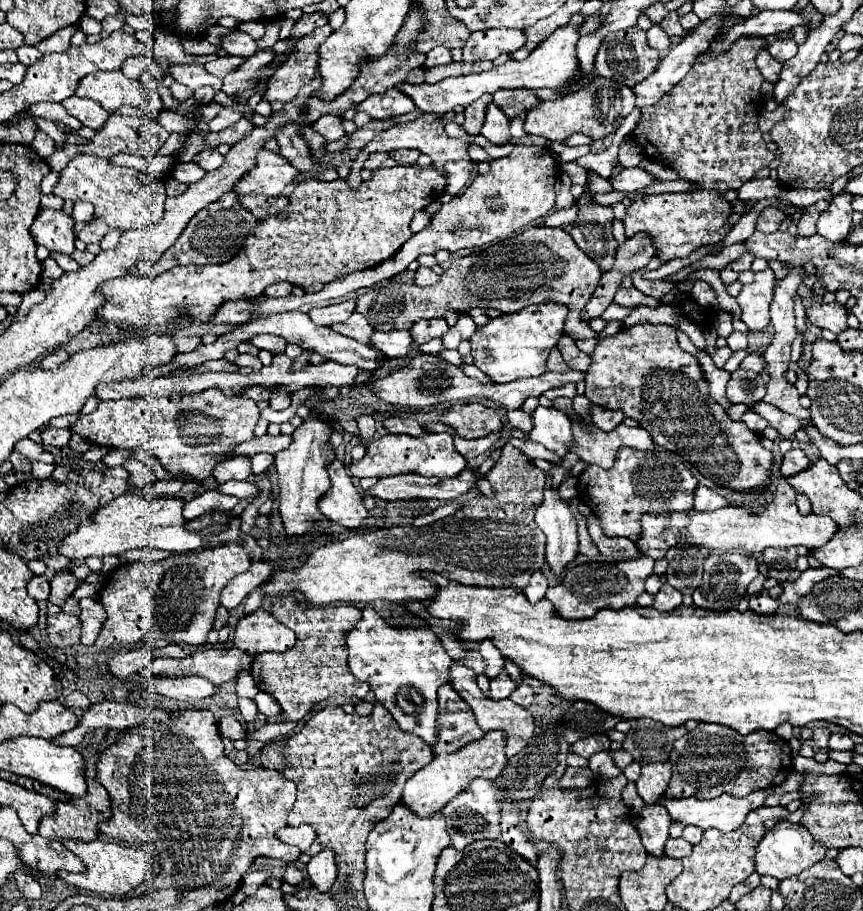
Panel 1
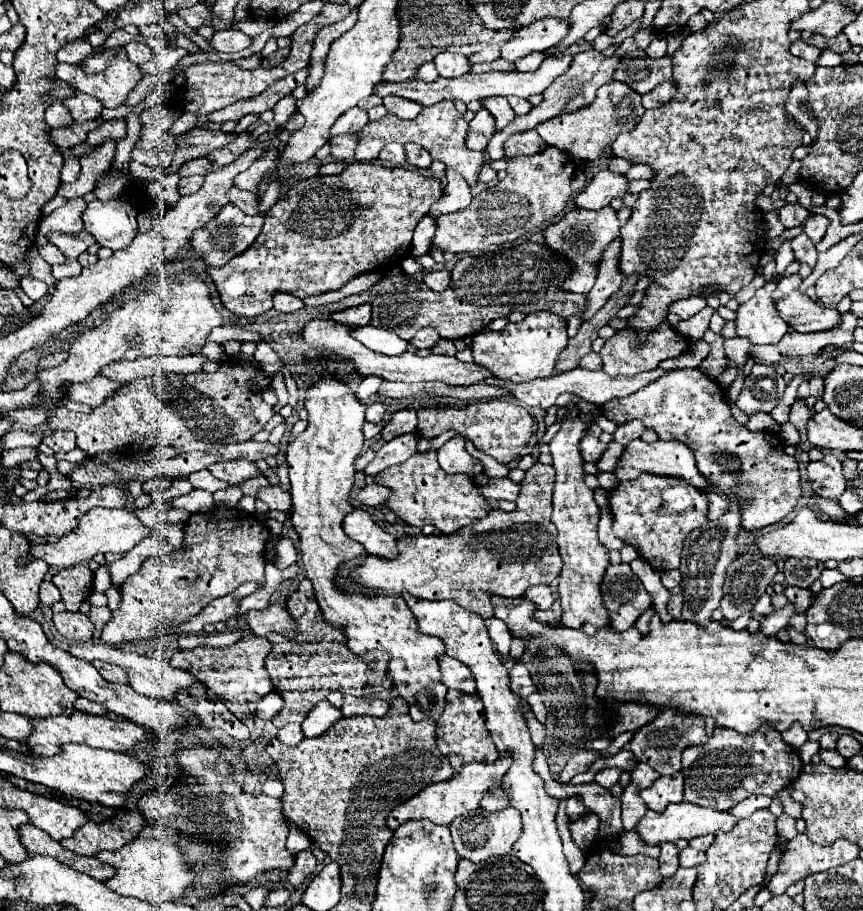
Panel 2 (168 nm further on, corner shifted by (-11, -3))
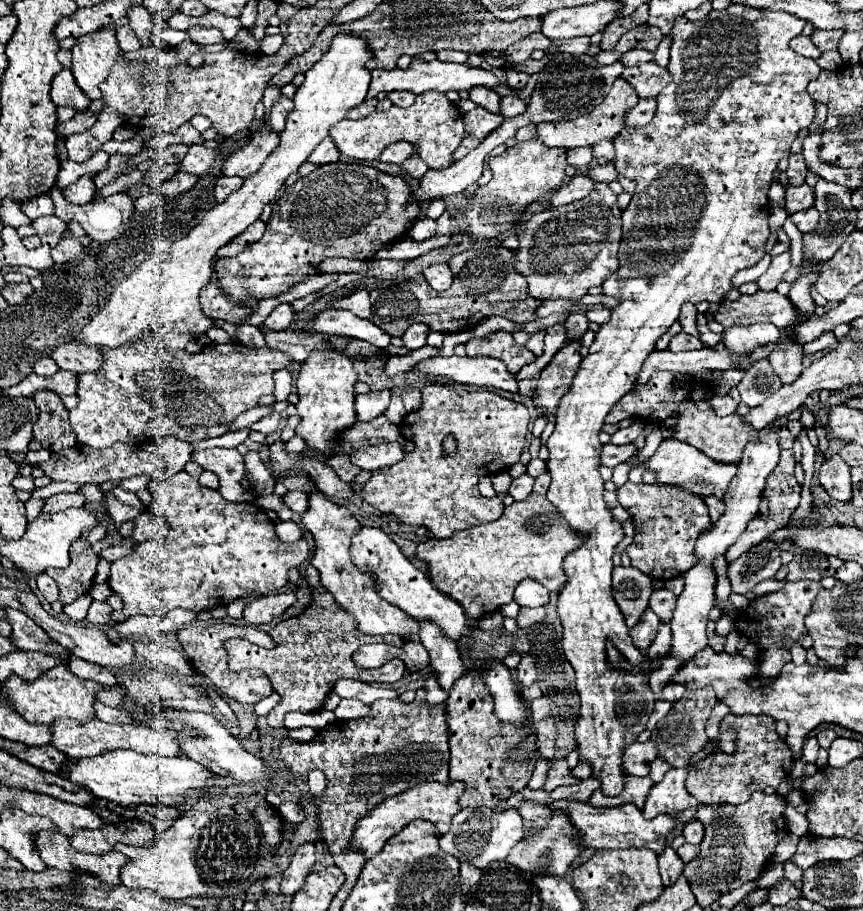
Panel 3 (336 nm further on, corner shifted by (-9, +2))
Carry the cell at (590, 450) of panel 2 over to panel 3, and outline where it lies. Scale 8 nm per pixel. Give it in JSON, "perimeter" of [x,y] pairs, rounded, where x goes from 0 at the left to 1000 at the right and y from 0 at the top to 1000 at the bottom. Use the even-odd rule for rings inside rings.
{"perimeter":[[[700,487],[698,492],[698,498],[695,498],[695,505],[698,505],[698,512],[705,512],[705,514],[714,514],[716,509],[730,505],[732,501],[739,498],[739,492],[735,487],[730,490],[711,490],[711,487]]]}

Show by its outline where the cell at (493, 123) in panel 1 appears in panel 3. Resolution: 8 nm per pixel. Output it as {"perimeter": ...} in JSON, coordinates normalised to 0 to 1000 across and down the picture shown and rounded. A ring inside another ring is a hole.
{"perimeter":[[[545,97],[545,110],[568,123],[577,123],[579,105],[570,97]]]}

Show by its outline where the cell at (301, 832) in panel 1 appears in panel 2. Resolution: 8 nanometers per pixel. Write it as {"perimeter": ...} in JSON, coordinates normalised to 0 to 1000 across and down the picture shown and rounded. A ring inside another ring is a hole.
{"perimeter":[[[359,932],[348,934],[348,936],[343,939],[343,950],[341,950],[338,956],[334,958],[334,969],[336,969],[338,974],[348,974],[350,967],[364,956],[364,952],[366,952],[366,941],[362,939],[362,934],[359,934]]]}

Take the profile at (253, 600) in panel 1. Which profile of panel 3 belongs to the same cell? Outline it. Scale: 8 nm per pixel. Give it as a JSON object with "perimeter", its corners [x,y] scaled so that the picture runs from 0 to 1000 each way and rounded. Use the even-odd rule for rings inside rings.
{"perimeter":[[[322,573],[320,575],[320,586],[327,595],[343,595],[345,591],[350,591],[350,580],[343,573]]]}

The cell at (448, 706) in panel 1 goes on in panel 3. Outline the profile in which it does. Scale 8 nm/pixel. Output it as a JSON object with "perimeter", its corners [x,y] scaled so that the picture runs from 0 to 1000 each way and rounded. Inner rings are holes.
{"perimeter":[[[545,735],[526,749],[517,777],[521,799],[521,858],[540,861],[531,883],[535,887],[572,887],[591,872],[610,865],[619,843],[586,839],[586,825],[591,825],[591,821],[596,821],[605,808],[600,808],[600,799],[591,799],[591,795],[577,795],[577,790],[572,790],[572,768],[568,768],[568,760],[563,760],[563,751],[559,751],[554,735]]]}

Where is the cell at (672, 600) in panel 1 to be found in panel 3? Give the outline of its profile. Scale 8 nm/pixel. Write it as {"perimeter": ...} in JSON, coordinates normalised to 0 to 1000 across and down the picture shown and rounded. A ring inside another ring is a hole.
{"perimeter":[[[772,645],[760,648],[753,656],[753,670],[765,678],[765,683],[774,685],[779,672],[783,667],[783,659],[786,659],[786,654],[779,648],[772,648]]]}

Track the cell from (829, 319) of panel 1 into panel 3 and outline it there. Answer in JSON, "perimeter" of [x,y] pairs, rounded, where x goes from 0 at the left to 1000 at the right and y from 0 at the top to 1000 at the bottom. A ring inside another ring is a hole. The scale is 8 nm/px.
{"perimeter":[[[878,318],[874,325],[857,325],[855,329],[834,332],[830,342],[823,345],[839,360],[846,358],[864,358],[878,353],[895,353],[902,360],[911,360],[925,349],[918,332],[902,323],[899,318],[885,321]]]}

